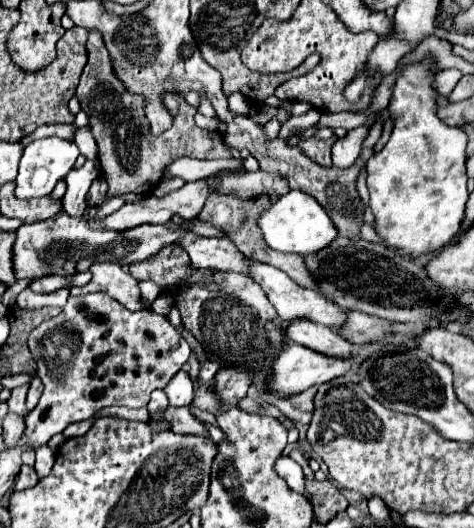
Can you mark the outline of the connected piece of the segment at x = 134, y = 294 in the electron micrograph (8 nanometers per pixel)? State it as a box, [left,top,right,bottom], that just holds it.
[71,262,145,312]

